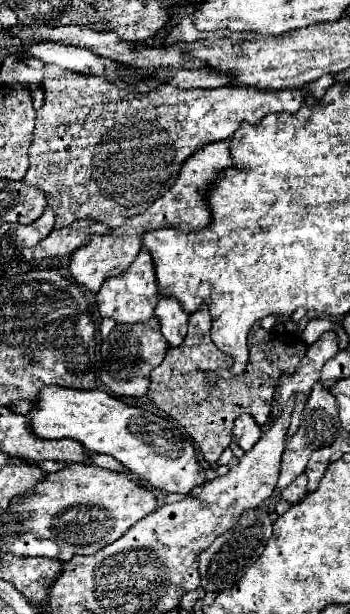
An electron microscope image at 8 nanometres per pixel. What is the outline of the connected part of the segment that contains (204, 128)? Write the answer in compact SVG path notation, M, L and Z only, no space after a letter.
M70 70L46 74L42 90L44 104L34 118L24 182L46 192L48 206L56 216L56 228L64 228L86 218L104 222L112 230L118 228L128 216L144 212L154 200L158 200L158 196L162 196L162 192L172 188L180 166L198 148L234 136L242 122L256 124L268 114L298 112L304 100L300 88L278 92L254 92L252 88L230 86L214 90L180 90L170 84L162 84L148 94L142 94L136 88L120 88L106 78L82 76Z

